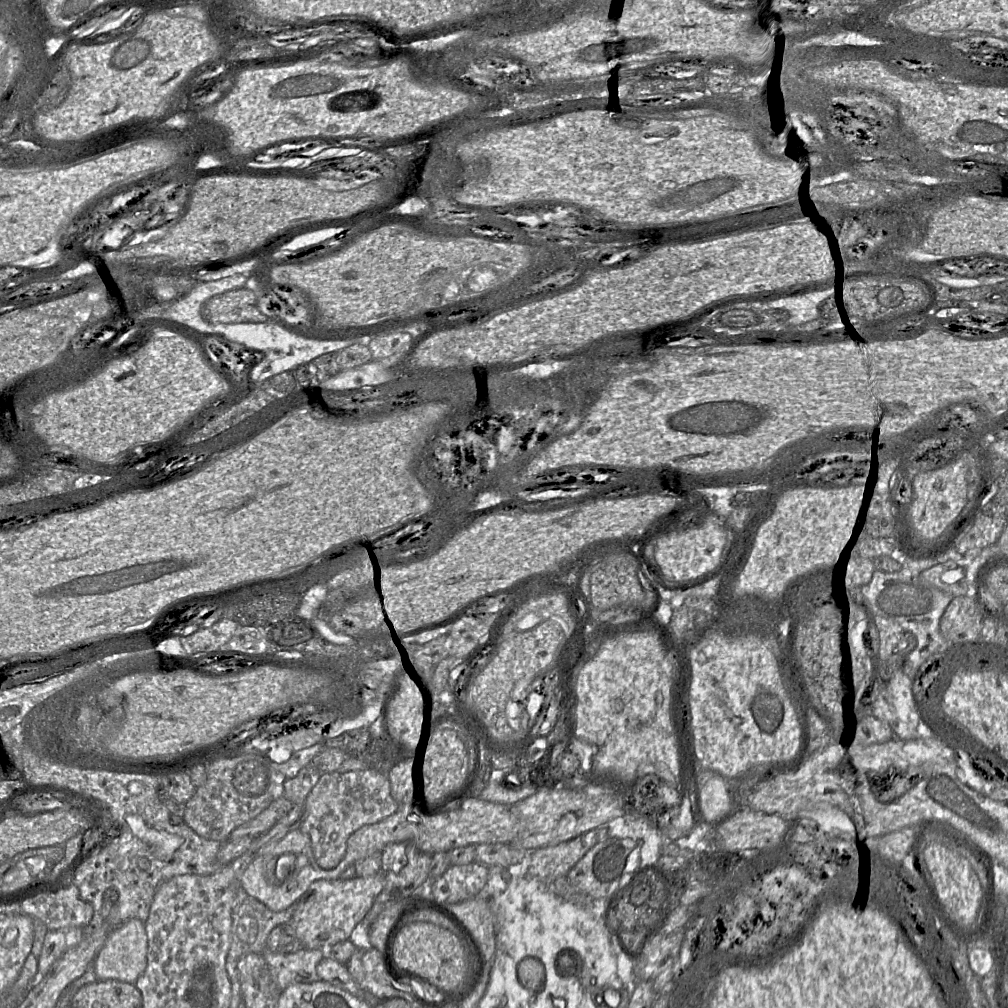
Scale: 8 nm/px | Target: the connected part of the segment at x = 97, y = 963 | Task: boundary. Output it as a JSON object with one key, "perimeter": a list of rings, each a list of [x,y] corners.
{"perimeter":[[[136,918],[125,921],[111,930],[94,960],[93,970],[97,980],[117,980],[135,984],[146,969],[147,950],[148,941],[144,922]]]}

